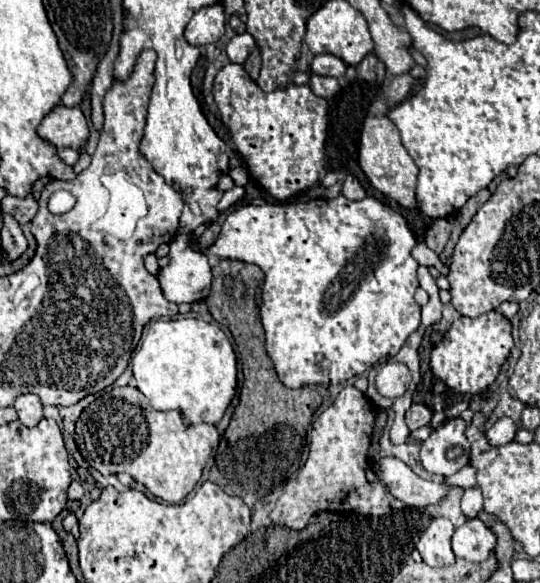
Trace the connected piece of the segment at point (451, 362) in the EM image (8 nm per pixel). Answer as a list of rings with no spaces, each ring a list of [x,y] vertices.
[[[488,311],[476,319],[460,317],[456,319],[444,337],[432,347],[430,353],[430,369],[436,379],[440,379],[448,389],[458,391],[462,395],[476,395],[486,391],[498,377],[500,367],[510,357],[514,347],[512,325],[506,317],[496,311]]]

